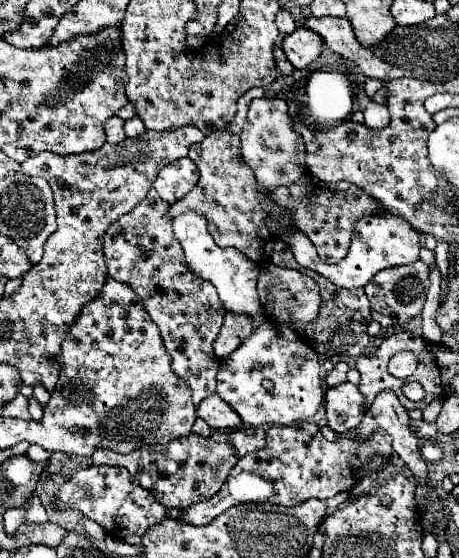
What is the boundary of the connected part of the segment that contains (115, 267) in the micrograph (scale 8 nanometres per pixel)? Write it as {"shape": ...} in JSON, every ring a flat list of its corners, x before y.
{"shape":[[150,189,146,199,142,199,130,213,122,215,118,221,114,221,106,229,106,237,102,241,104,261,106,261,110,277,120,283,130,285,136,291,136,295,142,299,144,311,158,325,164,347,172,355,174,373,178,373,178,377,182,377,190,385,192,399,198,405,208,395,216,393,216,373,220,367,220,359,214,355,212,343,222,325,224,309,216,295,216,289,208,281,198,281,198,277,194,277,186,269,186,265,182,261,182,249,178,249,178,241,174,241,174,233,170,229,172,219,166,217,168,207,170,205,166,201,162,201,154,189]]}

